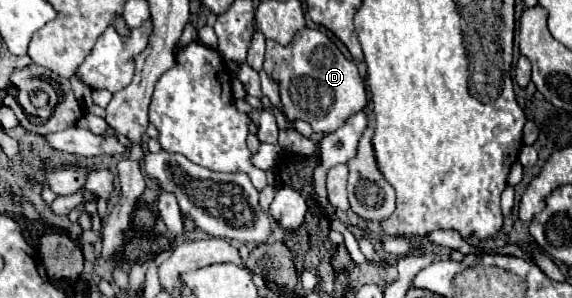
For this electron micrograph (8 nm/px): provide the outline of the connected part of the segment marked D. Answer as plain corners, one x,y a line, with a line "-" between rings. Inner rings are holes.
304,27
293,39
293,45
278,45
274,41
266,41
266,59
264,71
272,77
272,81
280,87
280,103
284,107
284,115
290,123
302,119
310,123
314,133
332,133
336,131
350,115
358,113
366,105
366,89
360,79
358,67
348,61
342,51
334,45
334,41
318,31
-
314,55
314,65
312,65
-
292,69
302,73
302,79
290,79
-
274,75
278,79
274,79
-
308,77
308,79
304,79

